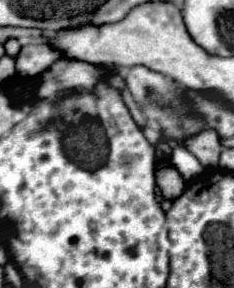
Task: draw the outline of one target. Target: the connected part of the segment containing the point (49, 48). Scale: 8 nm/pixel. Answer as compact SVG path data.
M35 43L25 45L17 59L17 75L23 79L33 79L39 73L47 71L57 59L61 59L61 51L57 51L51 43Z

